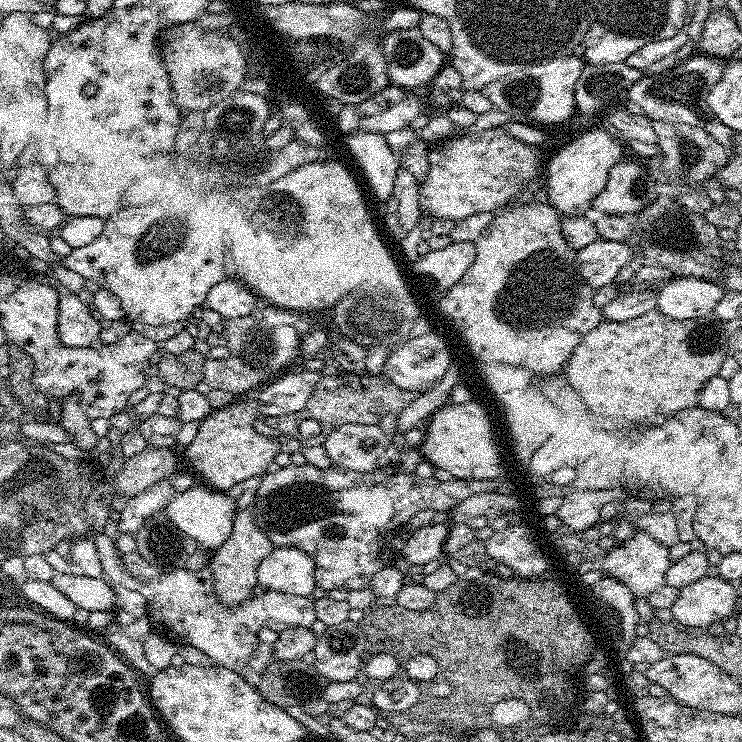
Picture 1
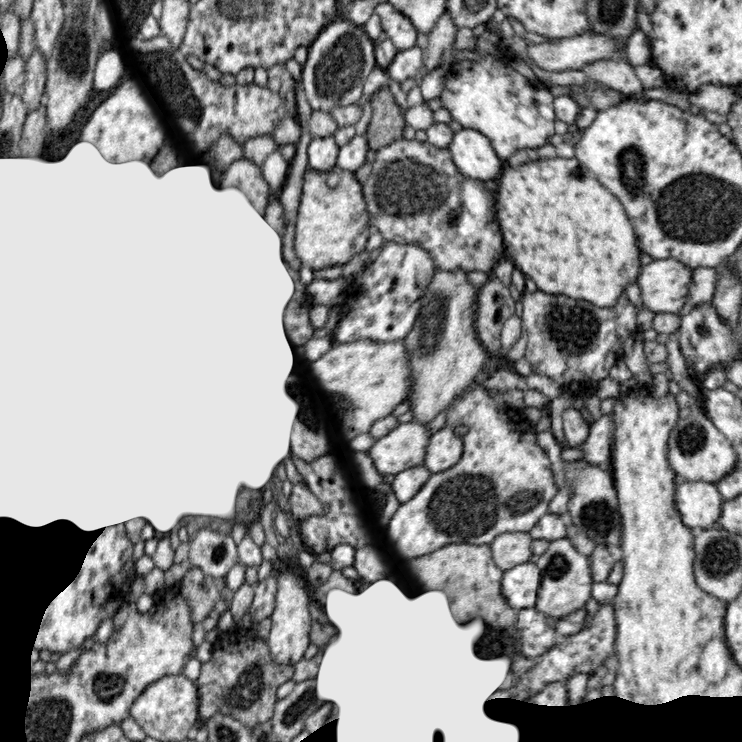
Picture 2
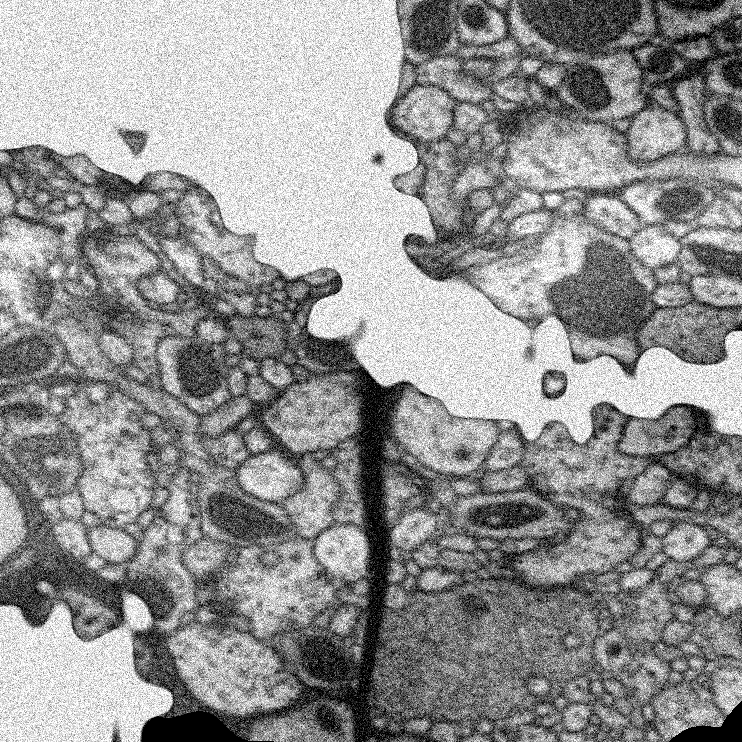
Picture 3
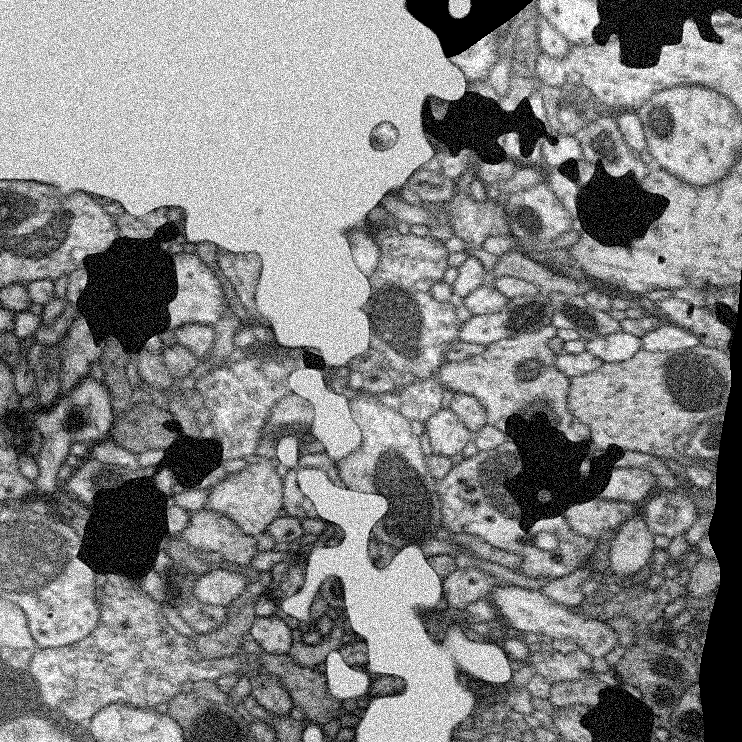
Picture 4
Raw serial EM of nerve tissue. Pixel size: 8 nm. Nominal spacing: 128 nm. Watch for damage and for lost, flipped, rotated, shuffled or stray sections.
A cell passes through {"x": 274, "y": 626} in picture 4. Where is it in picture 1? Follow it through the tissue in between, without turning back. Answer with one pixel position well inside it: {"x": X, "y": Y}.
{"x": 287, "y": 569}

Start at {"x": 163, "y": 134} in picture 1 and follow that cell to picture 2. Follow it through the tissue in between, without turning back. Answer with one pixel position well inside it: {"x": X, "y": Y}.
{"x": 725, "y": 30}

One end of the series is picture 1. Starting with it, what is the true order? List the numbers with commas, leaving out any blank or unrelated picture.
1, 3, 2, 4

